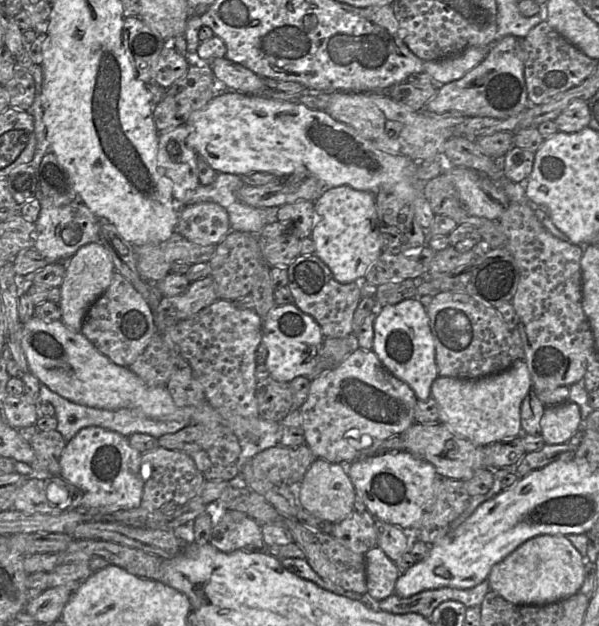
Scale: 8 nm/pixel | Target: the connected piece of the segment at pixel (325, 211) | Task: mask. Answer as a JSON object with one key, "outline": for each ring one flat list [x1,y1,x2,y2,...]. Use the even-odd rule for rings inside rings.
{"outline":[[350,186,334,187,325,191,314,202,314,211,315,225,310,236,315,245,314,254,329,268,337,282,347,284,364,280,368,269,381,255,375,195]]}

